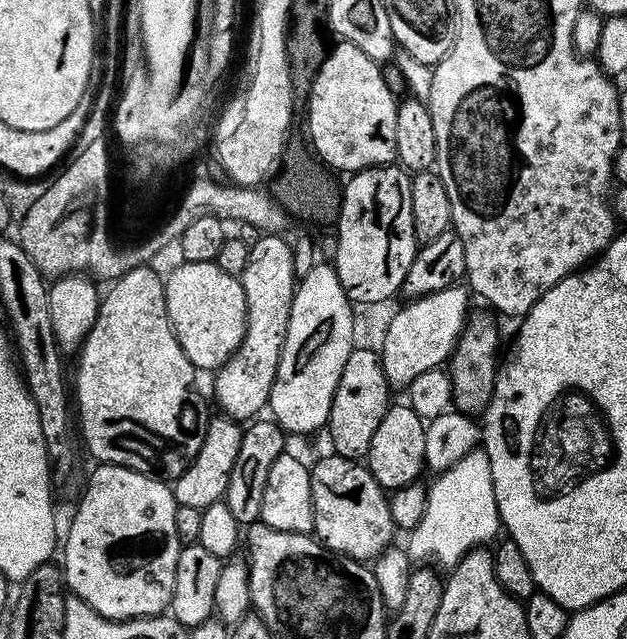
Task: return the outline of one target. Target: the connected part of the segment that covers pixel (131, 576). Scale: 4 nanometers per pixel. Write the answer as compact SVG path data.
M99 463L97 467L90 481L85 481L74 521L70 529L64 532L66 549L62 552L60 567L64 573L65 587L109 620L137 620L139 616L165 613L174 597L176 562L184 547L176 534L179 503L174 499L171 485L124 466Z

